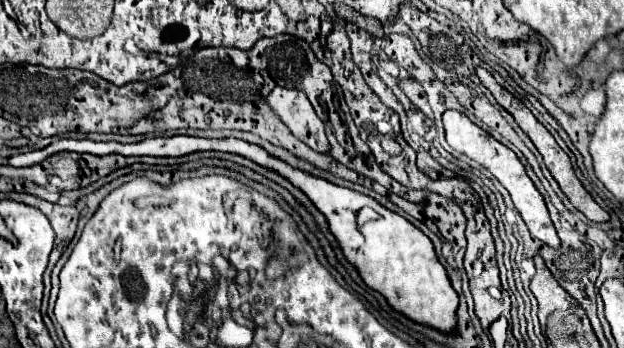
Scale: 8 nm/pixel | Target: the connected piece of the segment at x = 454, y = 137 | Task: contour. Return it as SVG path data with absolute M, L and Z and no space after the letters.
M446 110L446 112L442 114L442 120L444 120L444 130L446 130L446 142L448 142L456 152L460 152L460 154L468 156L470 160L482 164L482 166L510 192L516 210L520 212L522 220L526 222L526 226L528 226L528 230L532 232L534 238L542 240L542 242L548 244L550 248L558 248L558 246L560 246L560 238L558 238L558 234L556 234L556 230L554 230L554 224L552 224L552 220L550 220L548 208L546 208L546 204L544 204L544 198L542 198L542 194L536 190L534 182L528 178L528 174L526 174L524 166L520 164L518 156L516 156L508 146L504 146L502 142L498 142L496 138L492 138L488 132L484 132L482 128L478 128L476 124L472 124L468 116L464 116L464 114L456 112L456 110Z

